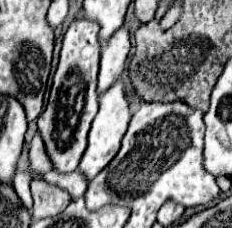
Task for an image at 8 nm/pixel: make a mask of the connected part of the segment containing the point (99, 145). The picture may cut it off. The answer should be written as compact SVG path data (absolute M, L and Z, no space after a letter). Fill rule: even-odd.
M117 80L111 88L107 88L99 96L99 112L97 112L91 132L89 132L89 146L87 146L87 150L81 158L81 164L79 164L79 170L87 178L95 178L115 158L115 154L119 152L119 146L121 146L121 138L127 132L129 120L131 120L131 112L129 112L129 102L125 96L125 84L123 84L123 80Z

